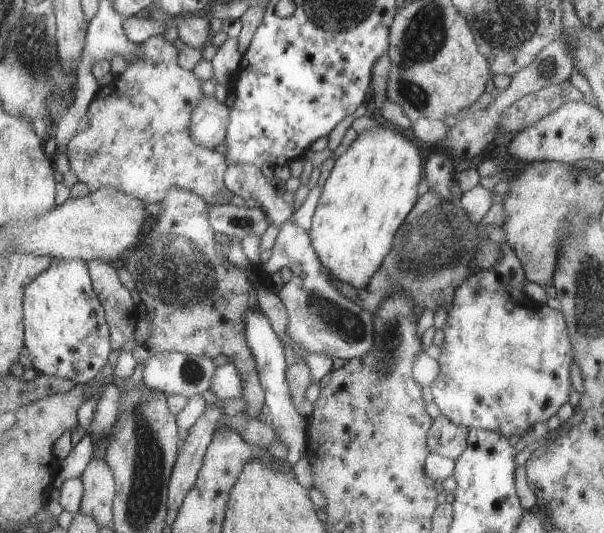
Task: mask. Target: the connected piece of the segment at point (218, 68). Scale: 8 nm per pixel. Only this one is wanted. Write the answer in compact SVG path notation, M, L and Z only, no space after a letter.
M228 38L219 47L214 58L211 60L213 65L213 81L224 85L228 91L231 91L232 81L236 77L236 72L240 69L242 54L238 52L238 43L236 38Z

